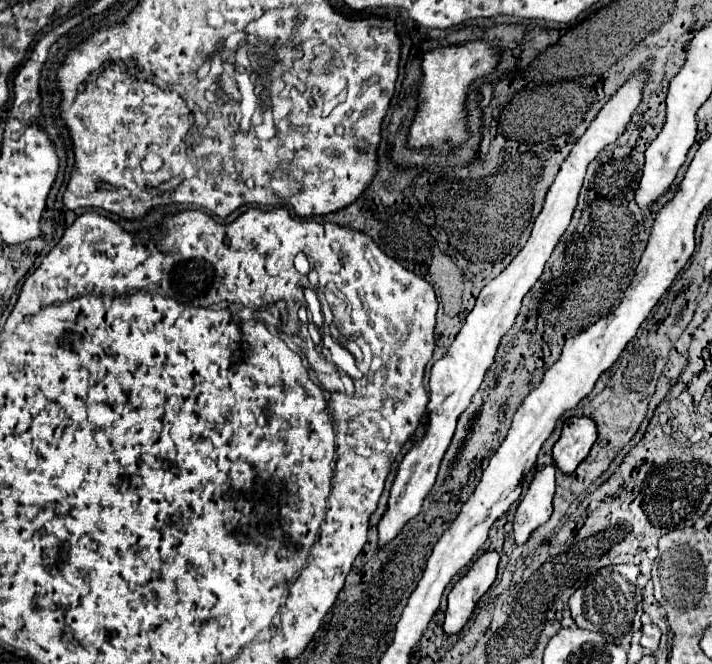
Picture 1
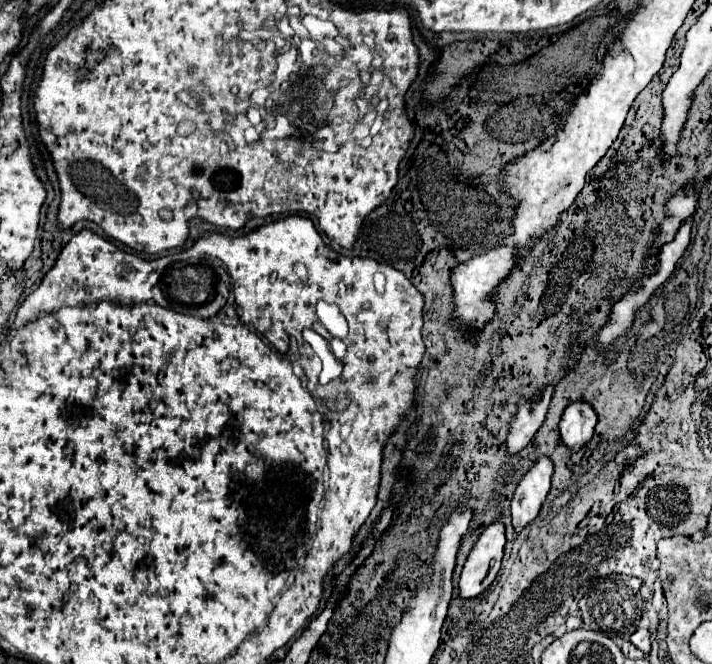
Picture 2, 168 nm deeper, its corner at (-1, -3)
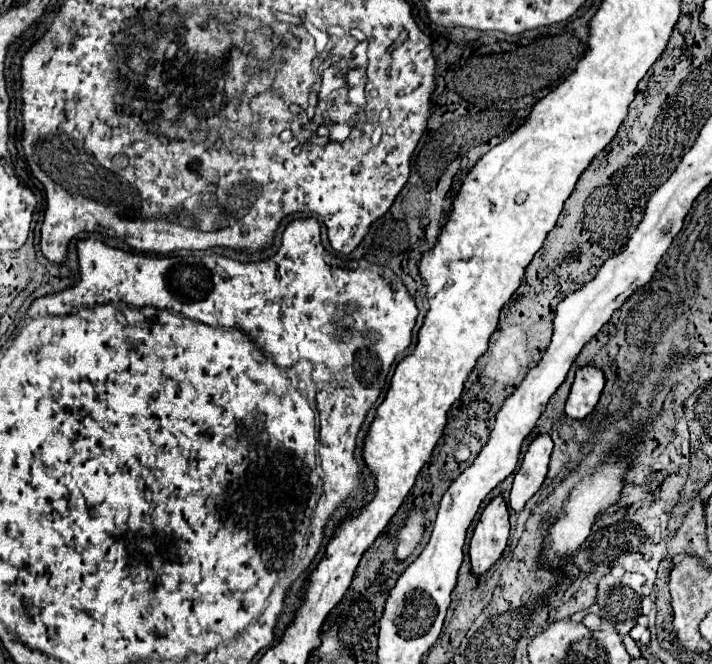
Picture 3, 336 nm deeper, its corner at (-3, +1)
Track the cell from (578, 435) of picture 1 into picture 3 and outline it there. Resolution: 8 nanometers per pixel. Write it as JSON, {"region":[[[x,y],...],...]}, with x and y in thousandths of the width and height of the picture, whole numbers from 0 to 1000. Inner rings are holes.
{"region":[[[820,553],[809,562],[809,571],[803,577],[798,604],[795,604],[795,628],[801,631],[823,631],[846,592],[848,583],[848,565],[837,553]]]}

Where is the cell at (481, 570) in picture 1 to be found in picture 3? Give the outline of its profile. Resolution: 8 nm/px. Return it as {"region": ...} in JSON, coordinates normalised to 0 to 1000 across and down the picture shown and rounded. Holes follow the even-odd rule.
{"region":[[[694,748],[677,770],[660,815],[663,866],[680,866],[702,842],[713,818],[713,800],[713,764],[705,748]]]}

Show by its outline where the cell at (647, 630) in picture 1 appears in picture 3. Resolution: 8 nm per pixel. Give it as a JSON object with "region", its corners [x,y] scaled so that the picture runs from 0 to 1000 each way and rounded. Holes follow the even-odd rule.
{"region":[[[893,941],[893,944],[885,950],[885,959],[888,959],[893,968],[899,968],[899,971],[910,971],[910,965],[913,965],[913,950],[910,950],[910,944],[904,944],[904,941]]]}

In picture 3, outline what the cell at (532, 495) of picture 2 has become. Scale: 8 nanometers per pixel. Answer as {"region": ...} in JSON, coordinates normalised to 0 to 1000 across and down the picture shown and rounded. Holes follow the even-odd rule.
{"region":[[[756,655],[744,667],[733,700],[730,700],[728,712],[722,715],[722,727],[716,736],[716,764],[725,773],[730,773],[736,767],[736,761],[742,758],[742,752],[761,733],[767,712],[770,712],[775,670],[778,667],[775,667],[772,655]]]}

